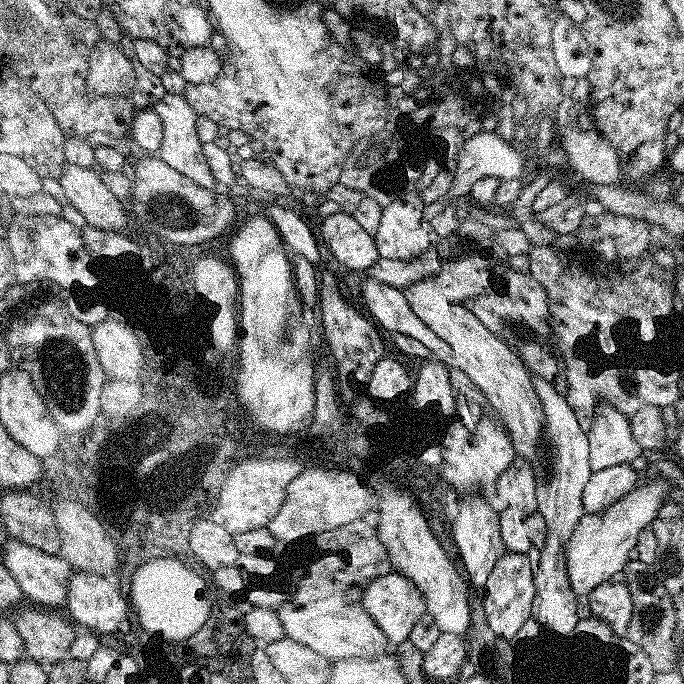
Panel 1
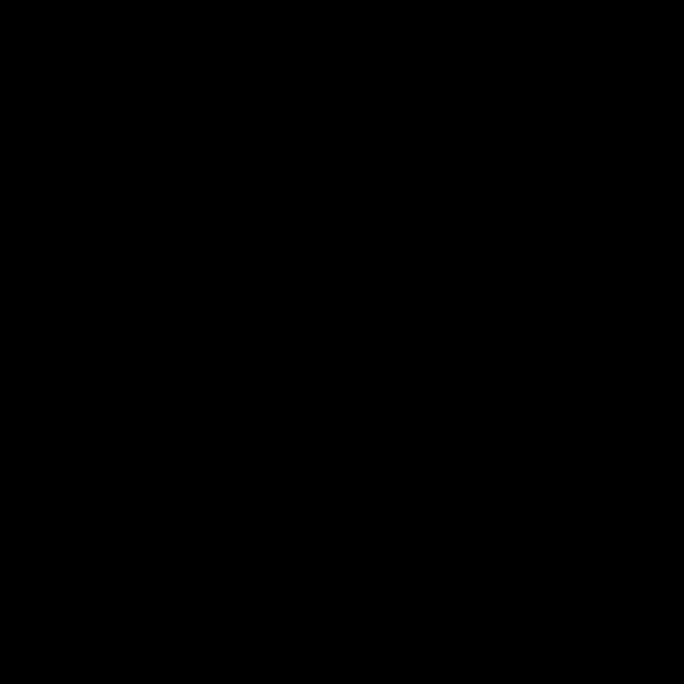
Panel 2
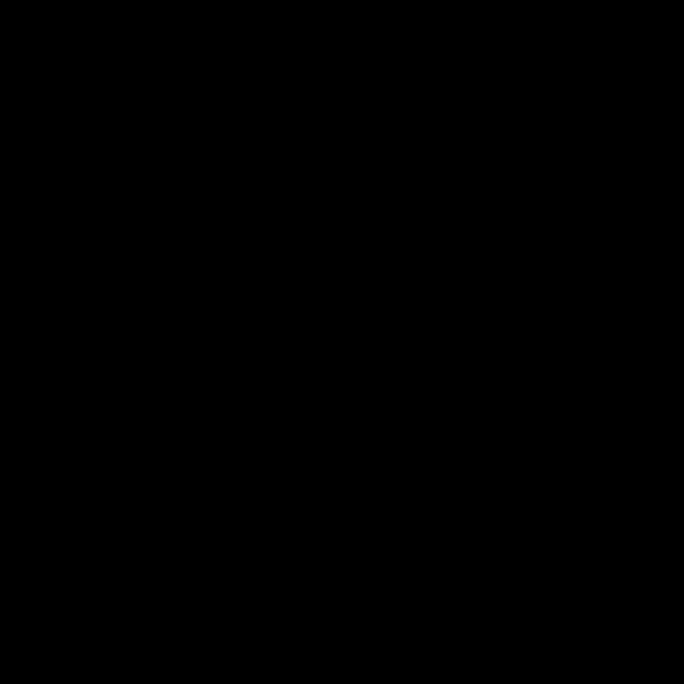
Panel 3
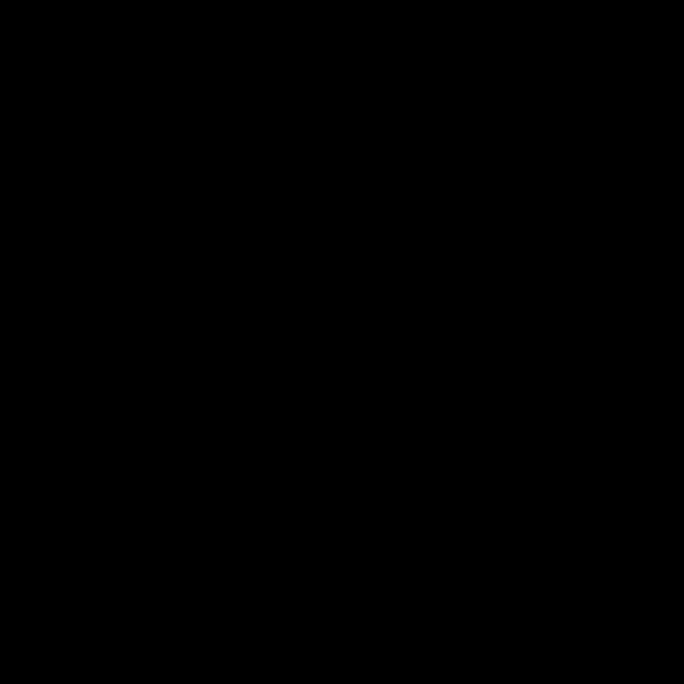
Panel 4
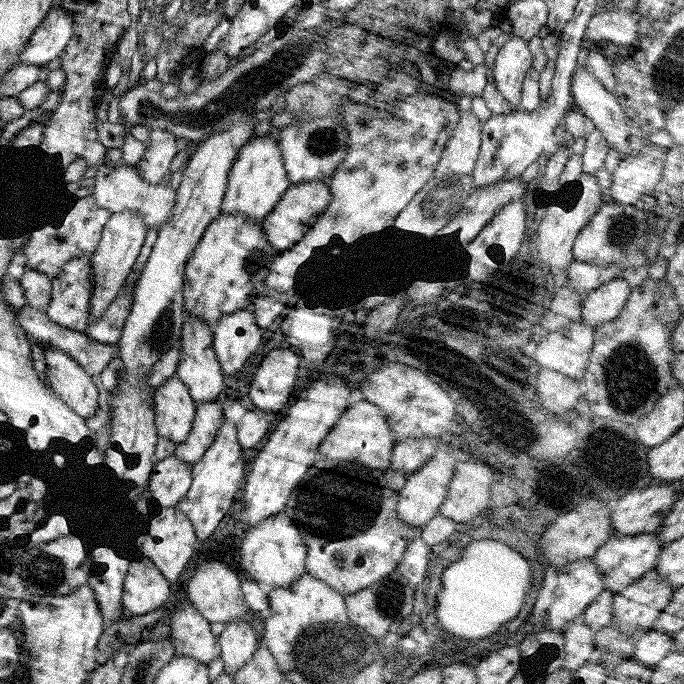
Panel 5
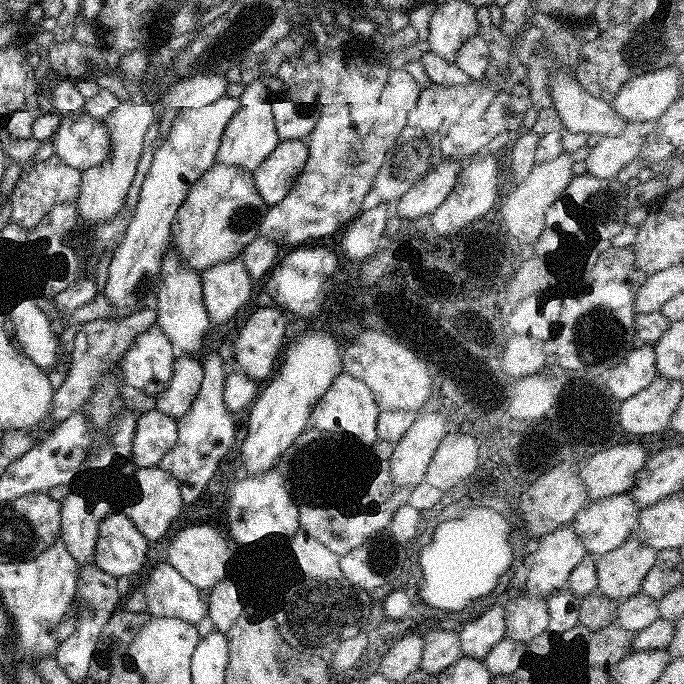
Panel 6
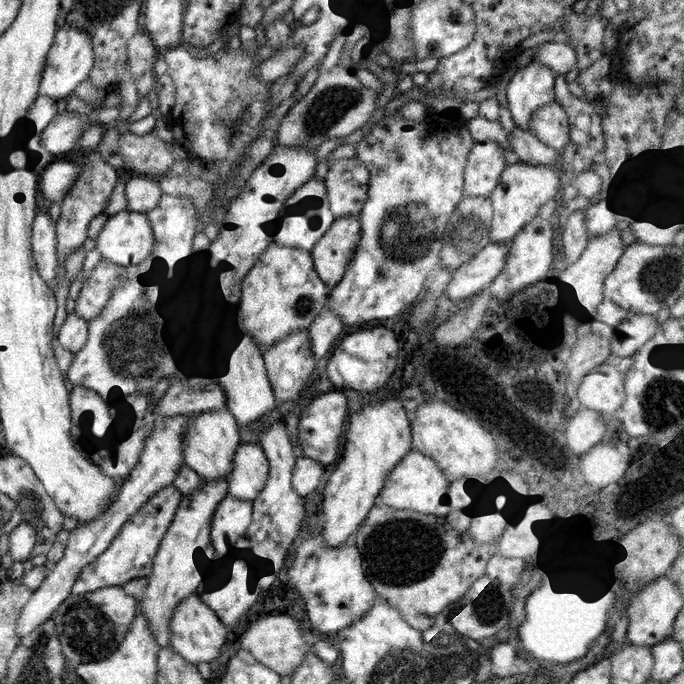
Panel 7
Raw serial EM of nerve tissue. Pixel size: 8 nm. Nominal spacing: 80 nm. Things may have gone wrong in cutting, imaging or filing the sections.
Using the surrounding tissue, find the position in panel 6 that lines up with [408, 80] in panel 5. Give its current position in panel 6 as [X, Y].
[334, 41]

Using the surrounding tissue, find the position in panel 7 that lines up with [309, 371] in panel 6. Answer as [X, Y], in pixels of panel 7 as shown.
[377, 453]

